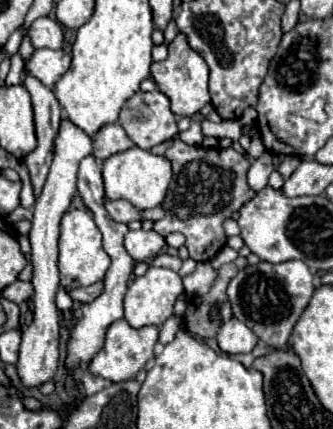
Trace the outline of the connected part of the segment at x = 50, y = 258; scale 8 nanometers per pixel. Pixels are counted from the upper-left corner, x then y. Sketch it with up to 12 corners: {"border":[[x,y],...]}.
{"border":[[68,118],[34,204],[34,320],[22,332],[26,388],[56,374],[58,226],[92,138]]}

